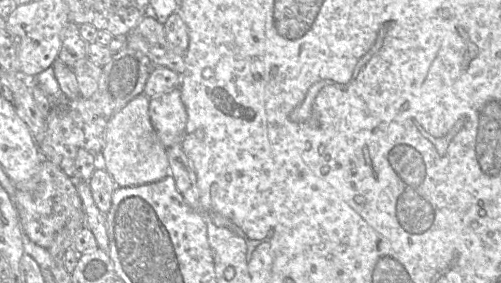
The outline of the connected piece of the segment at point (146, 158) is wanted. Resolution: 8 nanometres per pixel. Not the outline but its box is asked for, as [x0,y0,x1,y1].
[101,93,169,187]

